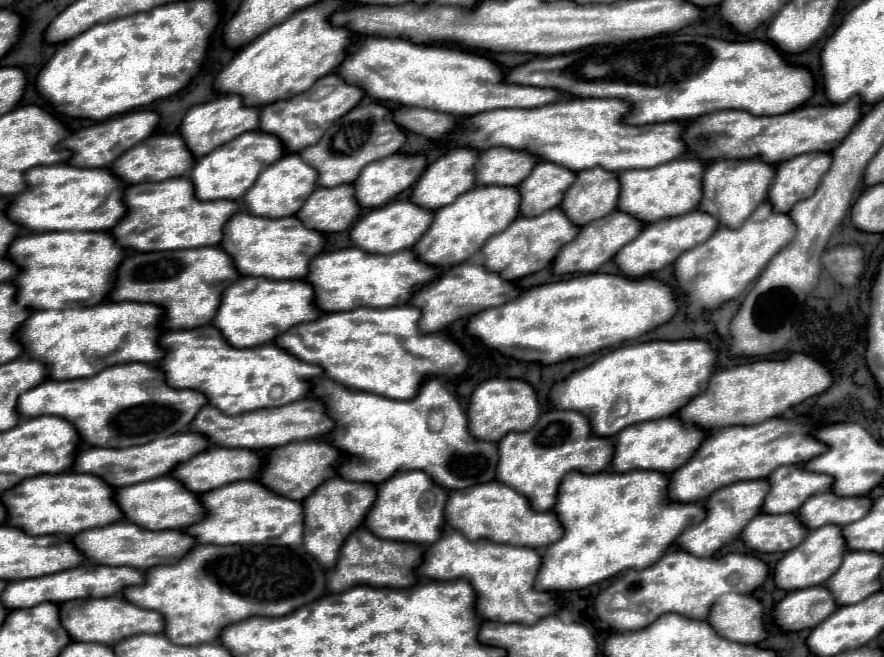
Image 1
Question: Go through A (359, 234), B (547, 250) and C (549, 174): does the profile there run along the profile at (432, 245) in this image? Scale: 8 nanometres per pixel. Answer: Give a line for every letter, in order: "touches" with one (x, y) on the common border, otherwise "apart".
A: touches (423, 231)
B: touches (498, 232)
C: touches (518, 200)

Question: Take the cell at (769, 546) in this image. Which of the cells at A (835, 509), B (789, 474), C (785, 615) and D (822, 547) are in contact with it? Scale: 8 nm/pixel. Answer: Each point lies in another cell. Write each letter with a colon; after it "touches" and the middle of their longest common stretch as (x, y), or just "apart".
A: touches (800, 522)
B: touches (776, 514)
C: apart
D: touches (799, 543)

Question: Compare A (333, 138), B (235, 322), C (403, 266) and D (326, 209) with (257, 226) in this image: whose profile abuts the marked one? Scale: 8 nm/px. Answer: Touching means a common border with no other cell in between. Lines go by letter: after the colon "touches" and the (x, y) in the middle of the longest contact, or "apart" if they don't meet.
A: apart
B: touches (271, 278)
C: touches (309, 263)
D: touches (306, 226)

